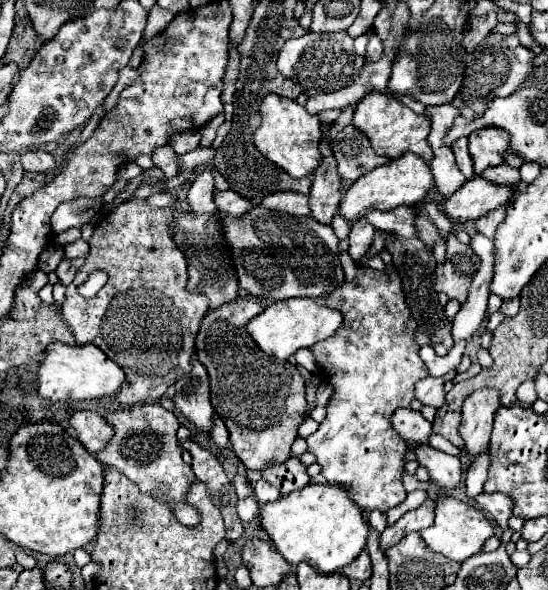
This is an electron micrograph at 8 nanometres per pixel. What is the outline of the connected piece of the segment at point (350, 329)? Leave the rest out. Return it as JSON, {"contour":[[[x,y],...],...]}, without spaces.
{"contour":[[[359,267],[353,281],[337,287],[327,299],[325,305],[343,313],[343,323],[333,337],[317,343],[311,351],[327,377],[327,383],[333,387],[333,397],[327,403],[327,417],[321,421],[319,429],[307,437],[309,451],[317,457],[317,463],[323,467],[323,475],[329,483],[345,487],[353,501],[365,511],[389,511],[405,501],[405,487],[401,483],[407,443],[397,437],[389,415],[397,407],[409,407],[413,397],[415,383],[427,377],[427,367],[419,357],[419,345],[415,341],[417,321],[411,317],[405,303],[405,293],[401,287],[401,277],[397,271],[381,273],[371,267]]]}

